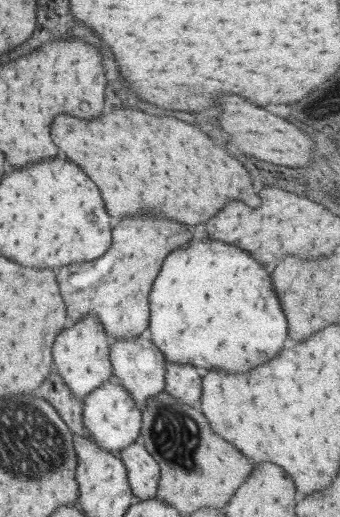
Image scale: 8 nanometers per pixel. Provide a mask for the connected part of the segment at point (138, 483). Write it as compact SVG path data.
M141 439L120 451L119 458L125 464L128 484L135 501L156 497L160 478L160 467L149 455Z

